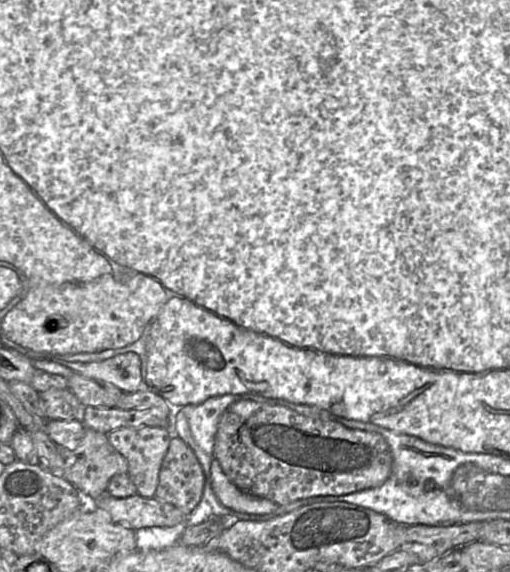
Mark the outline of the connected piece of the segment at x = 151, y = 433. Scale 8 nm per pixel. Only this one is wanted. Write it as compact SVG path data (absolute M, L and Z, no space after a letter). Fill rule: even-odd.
M157 426L120 427L107 436L110 444L127 460L128 475L136 486L137 494L147 498L154 497L162 461L172 438L172 430Z

